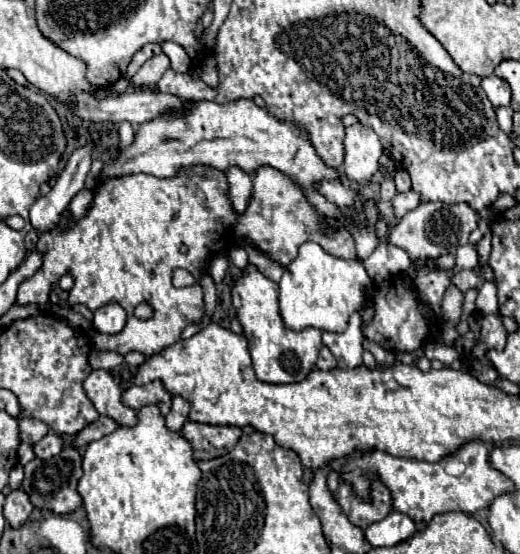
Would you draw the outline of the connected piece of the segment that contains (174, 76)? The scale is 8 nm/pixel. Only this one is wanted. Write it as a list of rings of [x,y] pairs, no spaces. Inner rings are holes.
[[[171,67],[165,71],[161,81],[157,83],[157,89],[161,93],[171,93],[181,99],[207,99],[213,101],[217,95],[217,89],[205,85],[201,79],[193,81],[189,73],[177,73]]]

